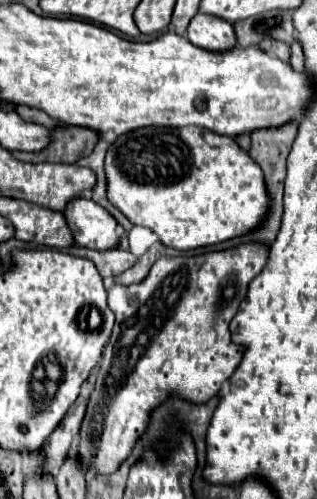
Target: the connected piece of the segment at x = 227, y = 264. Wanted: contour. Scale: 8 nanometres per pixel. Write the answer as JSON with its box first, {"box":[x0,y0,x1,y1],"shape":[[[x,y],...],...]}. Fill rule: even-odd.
{"box":[77,244,269,474],"shape":[[[243,244],[225,252],[209,252],[199,256],[159,258],[141,284],[119,286],[109,290],[109,308],[117,316],[117,326],[103,352],[97,370],[95,388],[87,402],[87,412],[81,424],[81,442],[77,460],[93,468],[95,474],[113,474],[125,462],[135,442],[147,432],[153,408],[167,398],[183,398],[193,404],[203,404],[219,394],[225,380],[231,378],[241,362],[241,350],[231,342],[229,322],[239,310],[247,294],[249,282],[263,270],[269,248],[261,244]]]}

